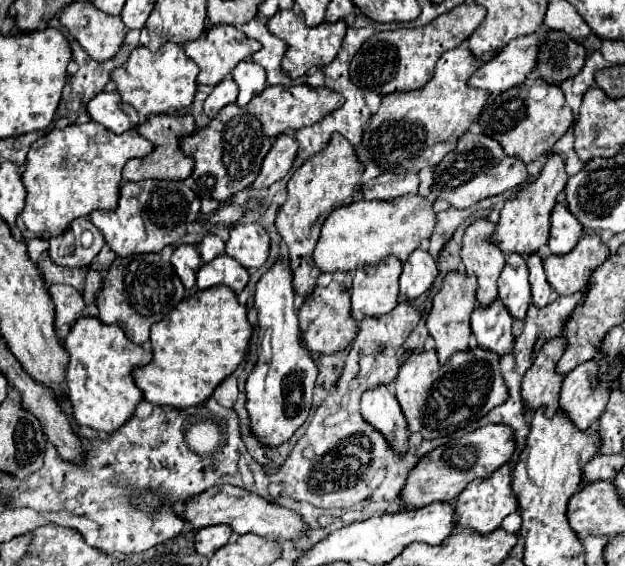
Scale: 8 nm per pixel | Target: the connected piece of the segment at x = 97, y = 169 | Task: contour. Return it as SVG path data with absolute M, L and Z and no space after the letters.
M104 91L96 95L86 109L92 117L90 123L74 123L66 129L52 129L30 147L26 171L22 173L26 207L18 215L18 229L26 241L36 237L52 239L58 233L64 233L74 219L86 217L96 209L114 211L120 197L122 167L126 161L134 157L146 157L154 151L154 145L134 129L138 125L138 113L126 113L118 93Z

